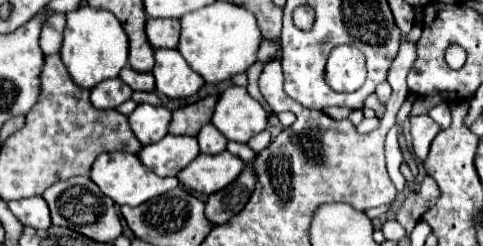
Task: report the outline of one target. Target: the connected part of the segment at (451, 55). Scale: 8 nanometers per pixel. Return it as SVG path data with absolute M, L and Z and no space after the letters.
M452 44L446 49L445 60L448 66L454 70L460 69L464 65L466 58L465 50L457 44Z

